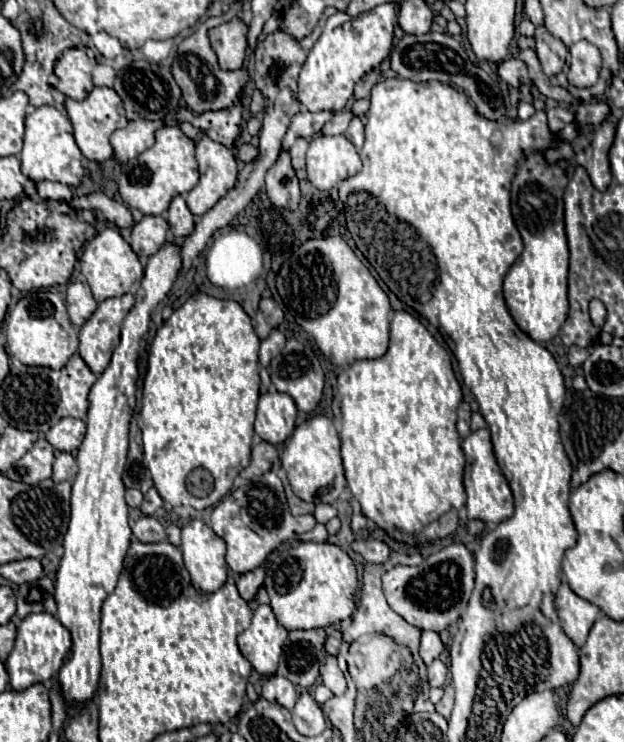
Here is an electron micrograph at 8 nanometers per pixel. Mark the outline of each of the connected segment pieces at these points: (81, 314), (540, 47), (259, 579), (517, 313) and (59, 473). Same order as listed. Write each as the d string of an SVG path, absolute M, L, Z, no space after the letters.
M70 282L66 290L66 308L70 314L70 322L76 326L82 326L92 312L96 310L96 300L92 296L92 290L86 282Z
M544 26L536 28L536 52L542 64L542 72L546 76L558 74L568 56L566 46L558 38L554 38Z
M256 568L256 570L246 572L246 574L240 574L240 576L236 578L238 592L240 592L240 596L242 596L246 602L250 602L250 600L256 596L258 588L260 588L262 582L264 582L264 576L266 576L264 568Z
M532 154L526 158L526 162L520 166L516 178L512 180L512 216L514 222L522 234L524 240L524 252L512 264L504 278L504 298L508 304L508 310L518 324L518 328L528 334L534 342L548 342L554 338L564 324L568 316L568 240L564 232L564 188L568 184L568 176L564 174L566 162L560 162L556 166L546 164L542 154Z
M56 452L56 460L54 460L54 472L52 472L52 480L54 482L64 482L64 480L74 480L78 474L78 464L76 458L70 452Z

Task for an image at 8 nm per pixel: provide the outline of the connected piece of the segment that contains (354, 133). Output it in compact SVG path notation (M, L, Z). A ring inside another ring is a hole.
M352 118L352 122L350 122L350 126L348 126L344 136L356 146L356 150L360 150L362 142L364 142L364 124L362 124L362 120L360 118Z

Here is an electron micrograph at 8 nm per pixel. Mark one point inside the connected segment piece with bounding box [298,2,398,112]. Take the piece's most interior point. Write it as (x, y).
(348, 47)

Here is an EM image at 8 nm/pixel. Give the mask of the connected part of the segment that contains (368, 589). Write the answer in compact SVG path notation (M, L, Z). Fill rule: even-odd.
M390 552L390 560L388 560L386 564L366 564L366 566L364 566L364 580L362 580L360 610L356 610L356 614L352 616L352 624L350 624L350 628L348 628L348 634L350 634L352 638L356 638L356 634L360 634L360 632L370 632L370 630L374 630L374 632L384 632L384 634L392 636L396 642L408 644L408 648L410 648L410 652L412 652L414 661L419 669L419 678L422 680L419 694L414 702L413 713L430 711L435 708L434 704L428 699L428 689L423 687L423 685L427 685L427 682L423 681L427 680L427 667L419 655L422 630L418 630L416 626L410 626L402 616L398 616L398 614L388 606L388 602L384 600L384 594L382 594L380 578L382 578L382 574L384 574L386 570L389 570L390 566L394 566L394 564L418 566L422 562L423 557L419 552L412 554Z

